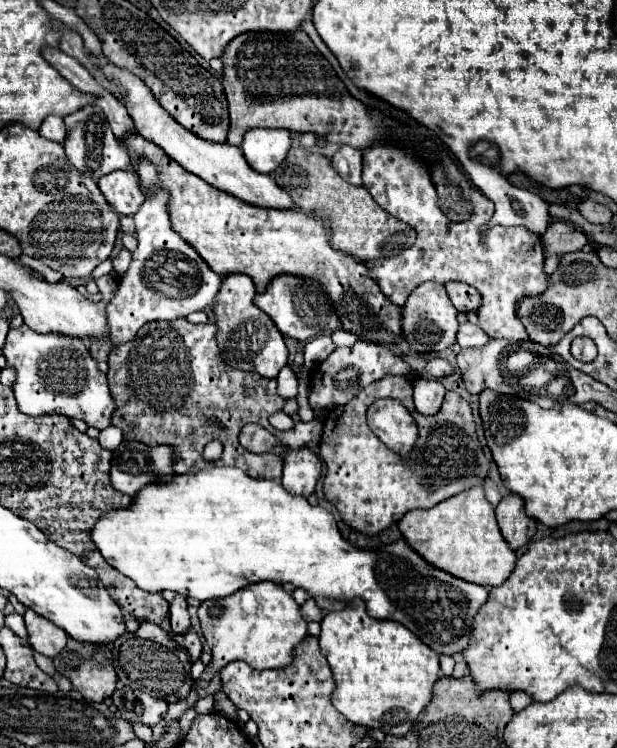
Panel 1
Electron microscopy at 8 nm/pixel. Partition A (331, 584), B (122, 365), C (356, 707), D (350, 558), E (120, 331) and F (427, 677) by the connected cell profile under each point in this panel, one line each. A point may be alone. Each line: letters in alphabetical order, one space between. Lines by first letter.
A D
B
C F
E

